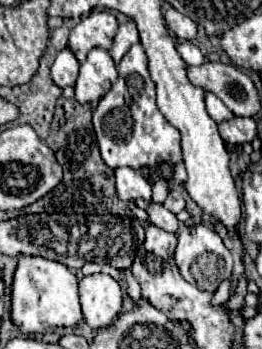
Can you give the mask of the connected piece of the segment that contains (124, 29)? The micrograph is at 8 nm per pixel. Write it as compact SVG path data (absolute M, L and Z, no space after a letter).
M132 20L120 24L118 34L116 34L116 38L114 38L114 46L112 46L112 50L110 50L110 56L114 58L114 62L118 64L118 62L122 60L122 56L130 50L130 46L136 44L136 42L140 42L136 24L134 24Z

